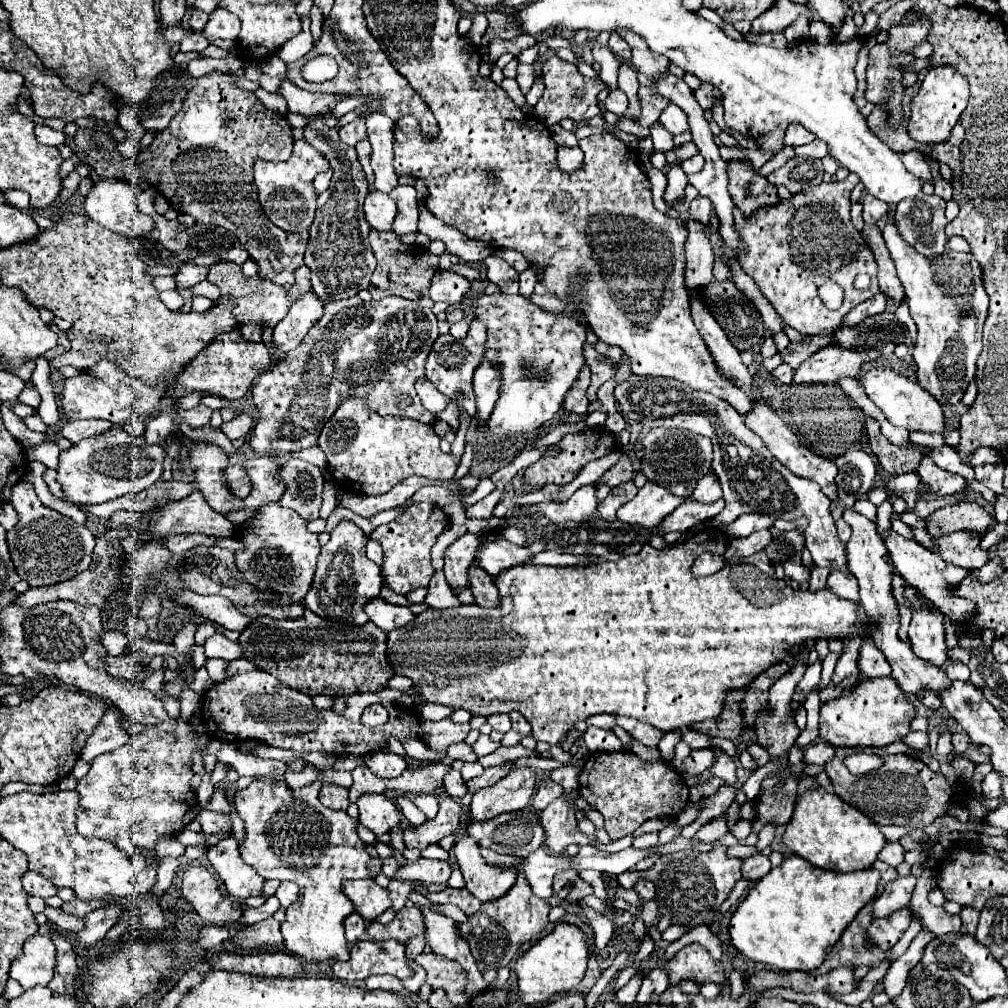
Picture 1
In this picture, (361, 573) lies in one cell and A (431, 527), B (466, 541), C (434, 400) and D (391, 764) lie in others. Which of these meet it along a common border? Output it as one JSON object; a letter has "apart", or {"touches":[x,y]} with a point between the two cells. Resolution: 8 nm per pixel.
{"A":{"touches":[381,575]},"B":"apart","C":"apart","D":"apart"}

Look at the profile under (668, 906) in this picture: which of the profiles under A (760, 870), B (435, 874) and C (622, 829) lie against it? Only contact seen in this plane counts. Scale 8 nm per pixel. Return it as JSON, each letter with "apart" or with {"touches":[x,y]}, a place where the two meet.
{"A":{"touches":[741,868]},"B":"apart","C":"apart"}

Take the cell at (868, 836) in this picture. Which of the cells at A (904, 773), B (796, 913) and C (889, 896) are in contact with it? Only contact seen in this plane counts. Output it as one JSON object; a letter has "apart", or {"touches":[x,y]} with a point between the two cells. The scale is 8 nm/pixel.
{"A":{"touches":[855,808]},"B":{"touches":[829,869]},"C":"apart"}

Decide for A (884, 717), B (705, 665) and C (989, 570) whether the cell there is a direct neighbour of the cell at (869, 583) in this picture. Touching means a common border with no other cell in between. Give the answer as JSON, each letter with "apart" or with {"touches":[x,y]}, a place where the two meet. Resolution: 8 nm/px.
{"A":{"touches":[900,687]},"B":{"touches":[870,617]},"C":"apart"}

